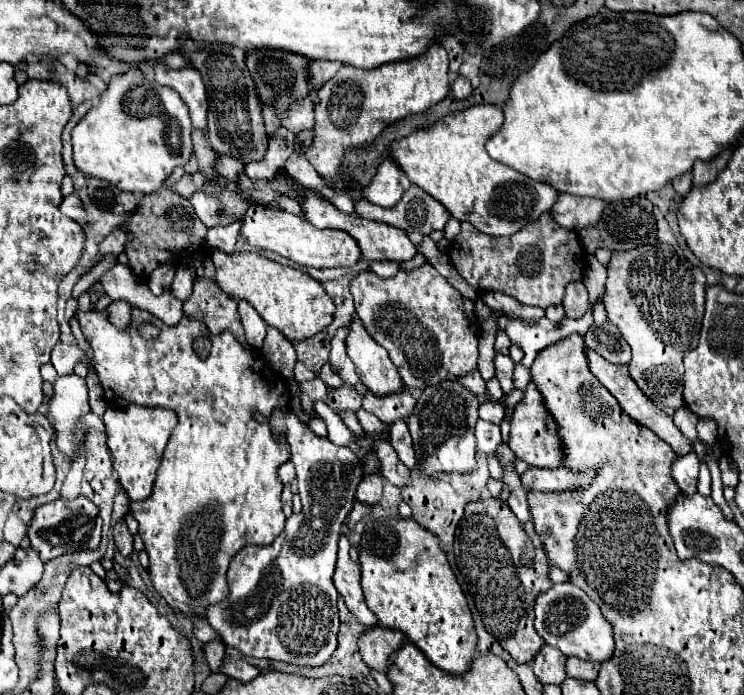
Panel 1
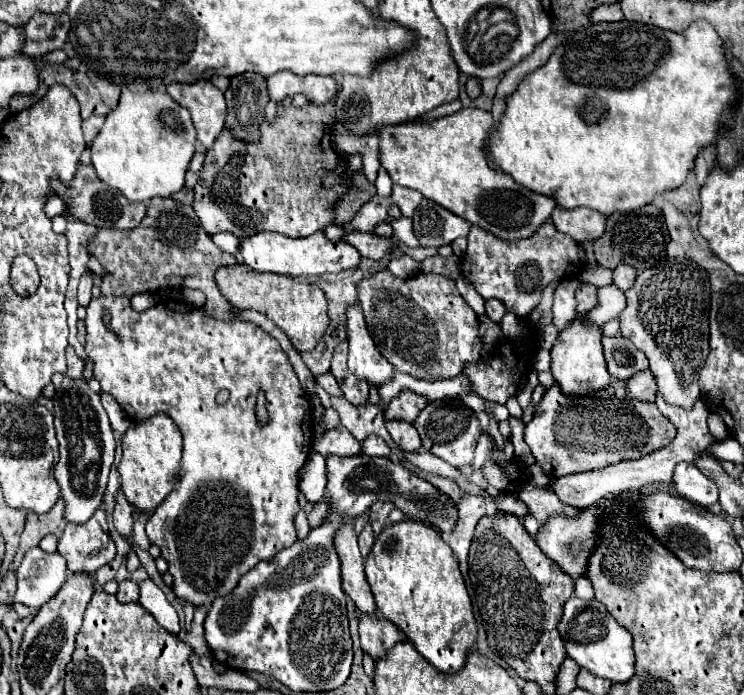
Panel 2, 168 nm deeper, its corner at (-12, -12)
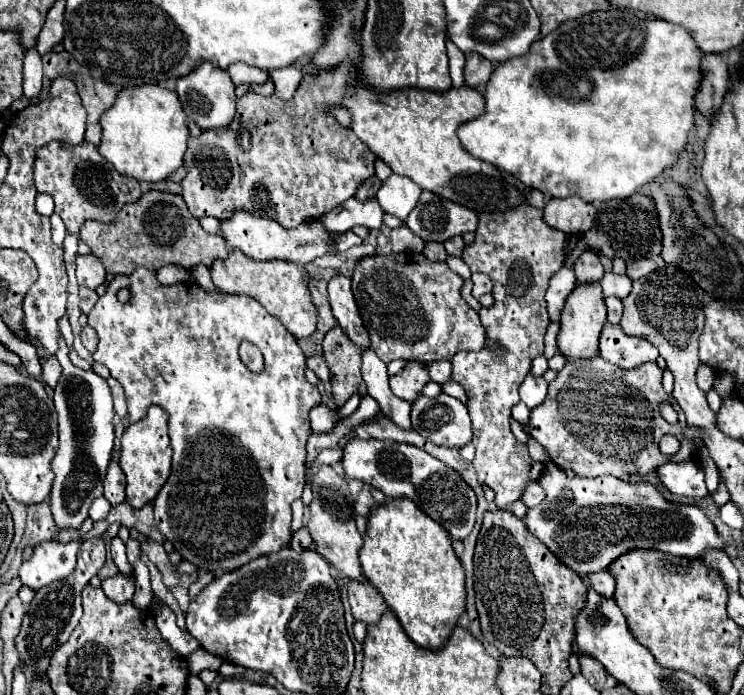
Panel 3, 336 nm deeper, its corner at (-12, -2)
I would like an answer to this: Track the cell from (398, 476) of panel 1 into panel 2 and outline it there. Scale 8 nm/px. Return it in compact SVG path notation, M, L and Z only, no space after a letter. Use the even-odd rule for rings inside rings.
M368 436L364 442L362 442L362 452L364 454L370 454L370 456L388 456L390 454L390 448L386 446L386 442L378 436Z

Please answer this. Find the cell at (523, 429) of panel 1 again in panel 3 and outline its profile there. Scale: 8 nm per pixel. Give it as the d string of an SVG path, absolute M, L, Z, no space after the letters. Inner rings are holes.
M600 356L584 362L566 362L566 366L558 372L556 380L548 384L546 400L530 412L530 434L544 446L548 458L562 470L572 468L578 476L588 478L612 474L616 478L626 480L630 474L636 472L640 474L654 472L664 462L696 458L696 450L692 450L692 446L688 446L688 442L684 442L682 438L686 418L678 418L676 424L666 422L660 414L662 402L668 402L676 410L676 400L664 392L662 370L654 362L648 362L646 366L640 366L636 370L620 370L618 366L604 362L604 358ZM666 434L674 434L680 440L680 450L672 456L662 454L658 448L660 438Z

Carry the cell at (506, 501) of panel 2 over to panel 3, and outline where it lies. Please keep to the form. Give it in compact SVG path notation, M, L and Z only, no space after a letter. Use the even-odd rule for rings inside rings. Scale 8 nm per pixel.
M530 482L526 492L522 494L522 502L528 506L528 508L534 508L536 504L540 504L544 500L544 490L540 490L538 482Z

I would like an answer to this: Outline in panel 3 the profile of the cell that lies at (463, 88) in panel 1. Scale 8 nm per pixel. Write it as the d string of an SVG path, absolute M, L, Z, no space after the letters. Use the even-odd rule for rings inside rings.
M466 54L466 66L464 66L464 80L466 86L470 88L478 88L482 84L486 84L492 76L492 62L488 62L486 58L480 58L478 54Z

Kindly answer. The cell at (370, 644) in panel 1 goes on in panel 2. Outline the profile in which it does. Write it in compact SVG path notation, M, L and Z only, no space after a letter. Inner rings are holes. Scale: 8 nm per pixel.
M362 614L358 630L362 650L366 650L374 660L384 656L386 650L392 648L396 642L406 640L406 636L390 620L378 614Z

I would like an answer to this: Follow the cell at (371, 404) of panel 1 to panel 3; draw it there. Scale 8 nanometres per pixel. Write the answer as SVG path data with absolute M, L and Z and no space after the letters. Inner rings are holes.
M408 362L408 366L400 374L390 376L390 388L398 398L414 402L422 394L422 388L428 384L428 380L430 378L424 364Z

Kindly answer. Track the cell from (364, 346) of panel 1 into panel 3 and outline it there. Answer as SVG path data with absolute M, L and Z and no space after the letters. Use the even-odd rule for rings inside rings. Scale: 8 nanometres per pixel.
M338 274L330 280L330 284L328 284L330 306L332 306L332 312L334 312L340 328L344 330L344 334L360 350L368 350L370 348L370 336L368 336L368 330L364 328L364 322L360 318L360 312L358 312L350 284L352 284L350 278L346 278L344 274Z

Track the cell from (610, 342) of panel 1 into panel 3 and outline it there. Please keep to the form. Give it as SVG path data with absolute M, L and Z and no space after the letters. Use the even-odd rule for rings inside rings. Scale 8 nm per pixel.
M606 324L600 334L600 356L624 370L656 362L658 350L644 338L628 336L620 326Z

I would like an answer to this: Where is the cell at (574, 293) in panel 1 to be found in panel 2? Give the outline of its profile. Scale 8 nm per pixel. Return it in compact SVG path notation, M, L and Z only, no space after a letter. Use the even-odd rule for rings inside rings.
M580 284L576 288L576 300L578 300L578 312L580 314L590 312L598 304L596 292L598 292L598 288L592 286L592 284Z

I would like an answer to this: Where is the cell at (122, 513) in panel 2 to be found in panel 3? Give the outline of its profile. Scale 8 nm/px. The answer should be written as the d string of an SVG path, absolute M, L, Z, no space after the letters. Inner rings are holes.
M114 452L112 462L108 466L108 478L104 480L104 496L112 506L118 506L120 502L126 500L124 486L126 486L126 478L124 478L124 472L120 470L120 464L118 464L118 452Z

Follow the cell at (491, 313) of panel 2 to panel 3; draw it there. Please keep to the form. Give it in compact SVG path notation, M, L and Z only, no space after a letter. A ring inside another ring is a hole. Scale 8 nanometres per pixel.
M472 274L472 282L474 282L474 290L472 290L472 296L476 300L480 300L480 296L492 292L492 280L486 276L486 274Z

